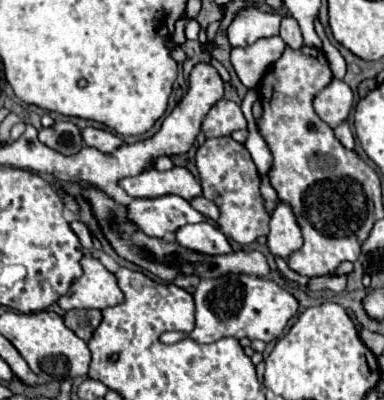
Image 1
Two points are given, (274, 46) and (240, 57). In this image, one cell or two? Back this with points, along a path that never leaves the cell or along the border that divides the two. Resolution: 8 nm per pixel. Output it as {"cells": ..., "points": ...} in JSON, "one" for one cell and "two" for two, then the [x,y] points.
{"cells":"one","points":[[257,52]]}

